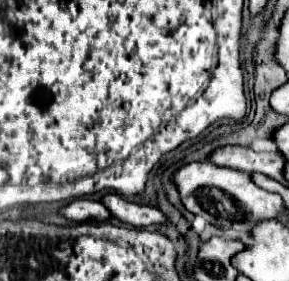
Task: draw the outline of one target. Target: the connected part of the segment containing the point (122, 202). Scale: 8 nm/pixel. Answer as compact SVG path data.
M116 193L104 195L102 203L104 203L104 207L108 207L112 217L116 217L128 225L134 225L134 227L150 227L150 225L166 221L160 209L126 201L124 197L120 197Z

